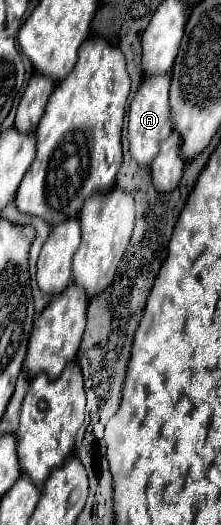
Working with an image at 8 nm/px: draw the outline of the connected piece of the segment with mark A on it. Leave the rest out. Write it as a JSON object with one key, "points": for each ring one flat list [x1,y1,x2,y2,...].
{"points":[[169,74,145,76,131,106,129,106,129,124,127,124,127,128,129,128,129,152,139,166,149,166,157,154,159,142,167,140,167,136,173,132,169,88,171,88]]}

